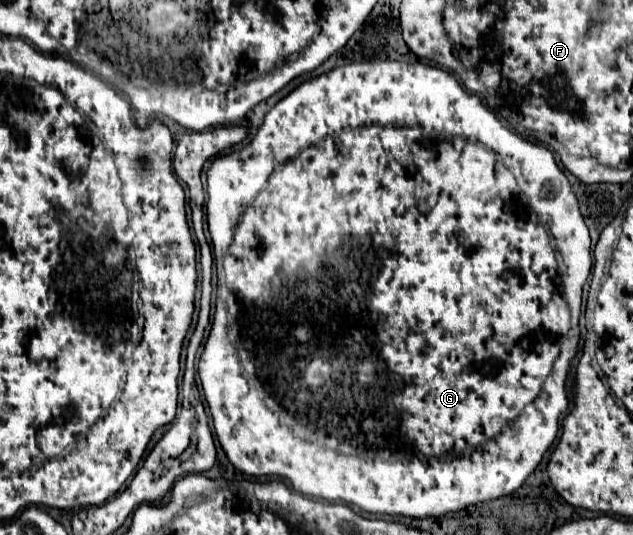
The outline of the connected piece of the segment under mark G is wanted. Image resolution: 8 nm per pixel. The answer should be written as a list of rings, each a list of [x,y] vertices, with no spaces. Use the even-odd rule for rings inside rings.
[[[391,60],[349,63],[325,75],[319,75],[311,81],[305,81],[265,115],[259,133],[249,145],[213,161],[213,165],[207,171],[207,225],[213,239],[215,257],[221,259],[227,253],[227,257],[223,259],[225,285],[227,291],[235,297],[237,311],[235,311],[235,321],[229,321],[231,325],[231,341],[229,341],[227,305],[225,301],[217,301],[213,327],[209,331],[199,361],[199,377],[207,405],[211,409],[217,439],[235,469],[253,477],[277,475],[281,479],[287,479],[293,485],[293,489],[303,495],[319,497],[325,501],[343,501],[367,513],[405,515],[417,519],[439,517],[443,513],[459,511],[467,505],[509,495],[515,489],[519,489],[525,483],[525,479],[535,471],[545,451],[555,441],[559,431],[559,417],[567,411],[569,405],[566,391],[569,377],[567,375],[571,372],[571,359],[578,352],[576,348],[580,343],[578,327],[583,286],[591,270],[589,229],[579,213],[577,197],[573,195],[565,173],[557,167],[553,153],[547,147],[527,141],[519,134],[505,129],[499,123],[499,119],[483,105],[479,95],[465,91],[447,71],[427,67],[421,63],[401,65]],[[551,249],[557,249],[561,263],[555,261],[555,253],[551,253]],[[279,335],[283,337],[283,357],[287,363],[281,361]],[[283,365],[295,365],[297,373],[301,373],[301,381],[293,383],[295,367],[283,369]],[[405,379],[415,385],[413,395],[405,393],[407,385],[401,385],[405,383]],[[393,383],[397,391],[391,393]],[[297,385],[301,389],[303,387],[309,387],[309,391],[313,389],[313,399],[311,393],[299,391],[301,395],[299,415],[297,415]],[[391,395],[393,395],[393,407],[399,415],[391,415]],[[261,401],[271,411],[265,409]],[[291,427],[299,437],[307,441],[291,433]]]

